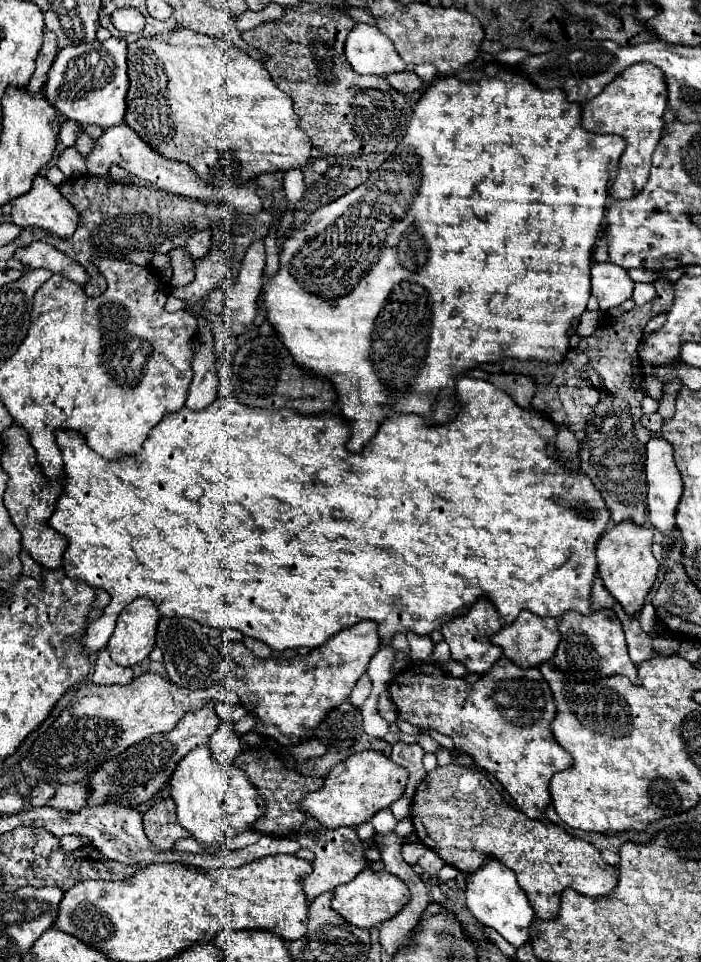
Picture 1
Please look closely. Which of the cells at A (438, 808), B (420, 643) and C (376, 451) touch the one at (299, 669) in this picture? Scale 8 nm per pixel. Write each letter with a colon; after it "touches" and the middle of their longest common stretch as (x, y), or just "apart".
A: apart
B: apart
C: touches (353, 625)

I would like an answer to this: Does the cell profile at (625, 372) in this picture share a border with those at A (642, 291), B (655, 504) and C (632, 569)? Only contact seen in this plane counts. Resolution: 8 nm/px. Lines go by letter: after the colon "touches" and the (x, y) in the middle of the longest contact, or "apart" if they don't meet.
A: touches (646, 303)
B: touches (646, 480)
C: touches (631, 521)

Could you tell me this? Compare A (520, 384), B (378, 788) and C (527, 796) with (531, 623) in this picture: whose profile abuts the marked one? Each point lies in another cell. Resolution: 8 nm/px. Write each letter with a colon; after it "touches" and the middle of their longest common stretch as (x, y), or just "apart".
A: apart
B: apart
C: touches (517, 664)

